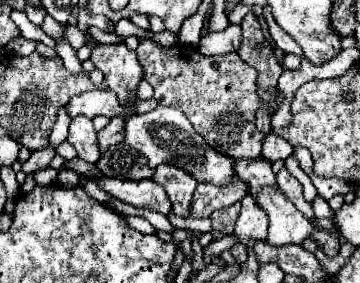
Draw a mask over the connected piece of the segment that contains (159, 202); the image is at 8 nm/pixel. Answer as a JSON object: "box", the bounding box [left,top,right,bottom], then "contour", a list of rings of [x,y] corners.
{"box":[87,175,171,215],"contour":[[[87,175],[91,181],[95,181],[99,185],[99,189],[107,191],[109,195],[113,195],[115,199],[129,203],[133,207],[145,207],[157,213],[167,215],[171,211],[171,203],[165,195],[165,189],[157,183],[153,183],[153,179],[143,179],[143,181],[125,181],[125,179],[111,179],[105,175],[93,177]]]}

